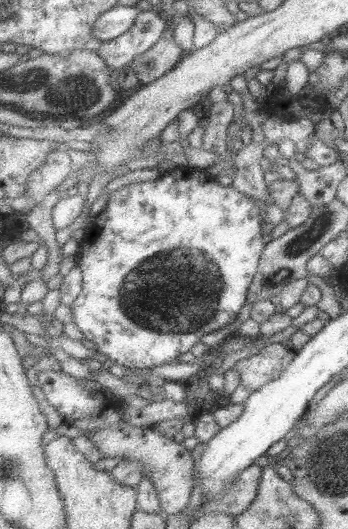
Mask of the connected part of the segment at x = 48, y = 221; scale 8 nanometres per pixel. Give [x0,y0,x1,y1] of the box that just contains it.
[24,190,62,283]

